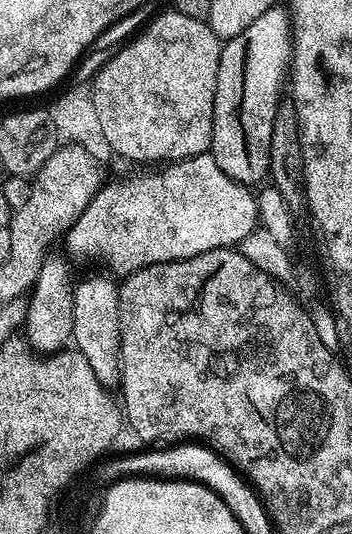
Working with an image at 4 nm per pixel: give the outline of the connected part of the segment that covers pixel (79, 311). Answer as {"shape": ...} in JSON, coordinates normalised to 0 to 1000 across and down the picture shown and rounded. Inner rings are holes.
{"shape":[[[321,519],[244,521],[210,537],[205,599],[210,601],[207,646],[250,674],[261,697],[304,727],[324,727],[347,713],[347,579],[335,560],[338,530]]]}

